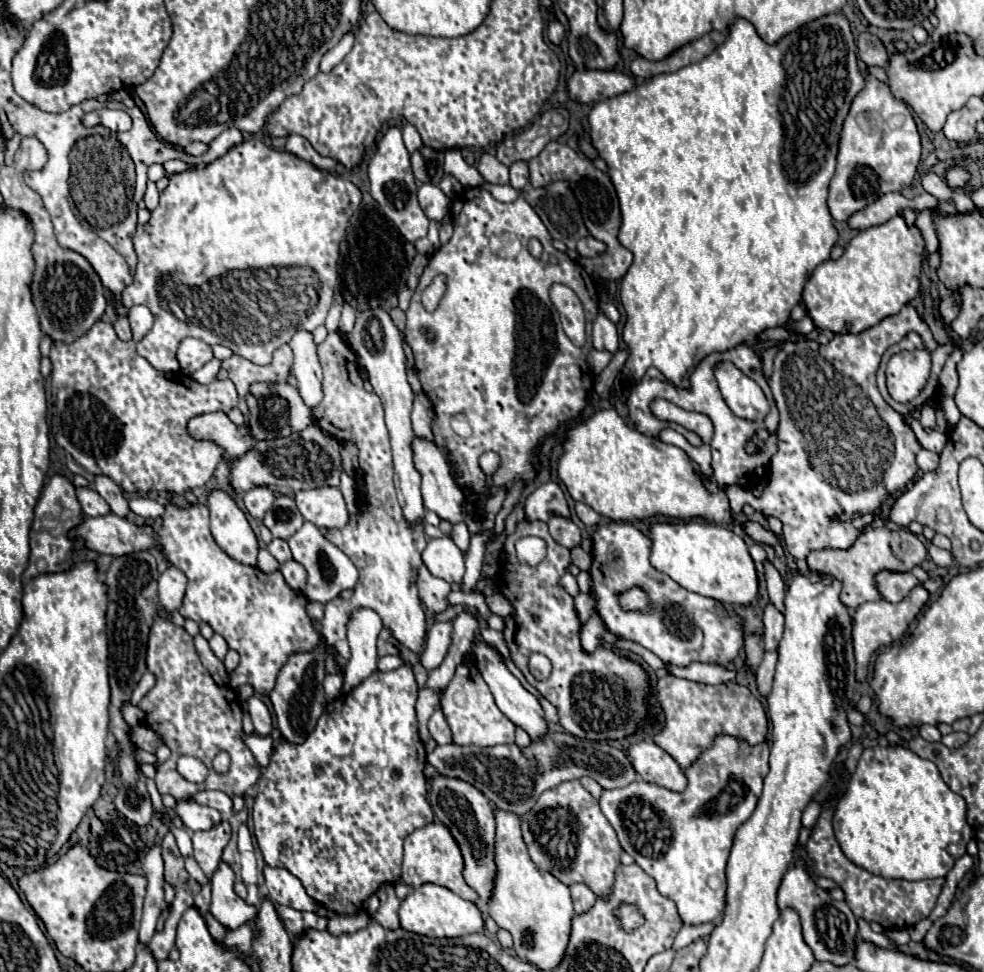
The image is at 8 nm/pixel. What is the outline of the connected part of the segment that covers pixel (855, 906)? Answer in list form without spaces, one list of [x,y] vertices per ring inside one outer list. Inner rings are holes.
[[[824,801],[824,811],[818,823],[814,825],[814,833],[806,845],[808,857],[814,863],[814,871],[820,877],[834,879],[846,893],[846,903],[852,909],[856,917],[880,923],[884,929],[902,929],[912,927],[920,919],[928,917],[930,911],[936,905],[936,899],[942,891],[944,879],[924,879],[924,881],[902,881],[902,879],[884,879],[878,875],[872,875],[870,871],[854,865],[840,849],[834,833],[832,833],[832,813],[834,805],[830,801]]]

